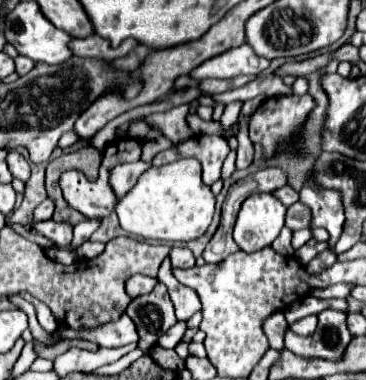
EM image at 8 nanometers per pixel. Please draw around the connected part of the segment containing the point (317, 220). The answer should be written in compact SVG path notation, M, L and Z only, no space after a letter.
M304 182L300 190L300 200L312 210L312 228L320 226L330 232L330 246L334 246L342 234L344 208L340 202L340 192L320 188L316 182Z

